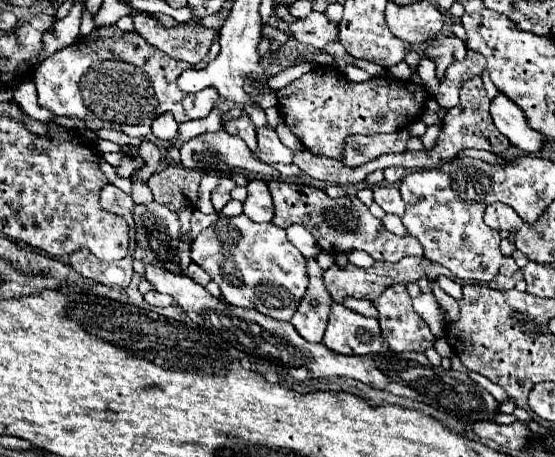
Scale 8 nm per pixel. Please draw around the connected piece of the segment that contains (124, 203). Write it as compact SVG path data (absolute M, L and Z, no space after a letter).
M106 185L102 191L100 191L100 207L108 213L114 213L114 215L122 215L122 219L128 223L128 229L130 229L130 241L136 239L136 231L134 231L134 221L132 221L132 209L134 209L134 201L128 193L120 191L118 187L114 185Z

